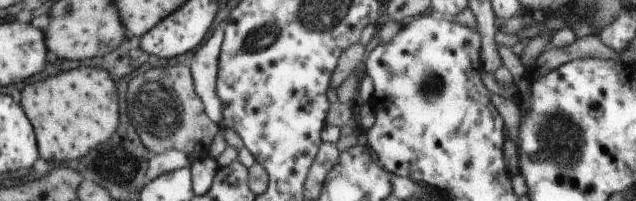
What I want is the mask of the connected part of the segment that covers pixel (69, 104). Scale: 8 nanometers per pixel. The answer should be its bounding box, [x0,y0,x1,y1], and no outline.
[22,66,120,162]

